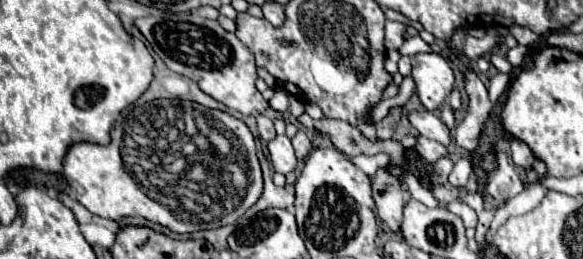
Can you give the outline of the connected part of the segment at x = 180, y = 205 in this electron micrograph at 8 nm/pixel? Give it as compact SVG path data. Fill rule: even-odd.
M155 99L133 107L121 115L111 131L109 145L73 143L63 159L63 175L75 199L99 217L119 221L121 217L139 215L161 223L175 233L193 233L215 229L237 221L263 191L261 167L255 155L255 141L247 125L225 111L207 109L193 101ZM185 165L191 169L185 173Z

